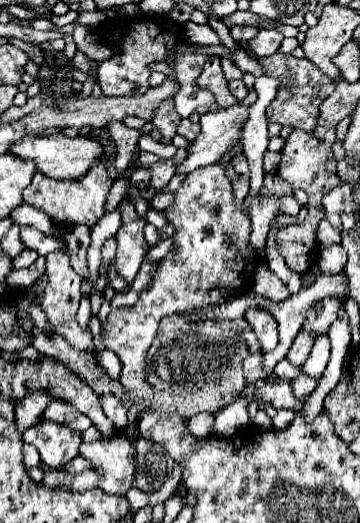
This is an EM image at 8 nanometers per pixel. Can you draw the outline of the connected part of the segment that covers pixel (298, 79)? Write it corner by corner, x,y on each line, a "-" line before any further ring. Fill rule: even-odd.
245,41
239,43
239,47
251,57
257,59
263,65
265,75
269,77
277,77
279,79
279,89
277,89
277,97
269,103
267,107
267,119
275,121
279,125
287,125
293,129
303,129
303,131
313,131
317,125
317,117
319,117
319,105
323,99
327,99
327,95
331,95
331,91
335,89
335,83
331,83
331,79
325,79
325,75
307,59
297,59
293,55
283,55
283,53
275,53
271,57
255,57
-
279,115
279,117
273,117

